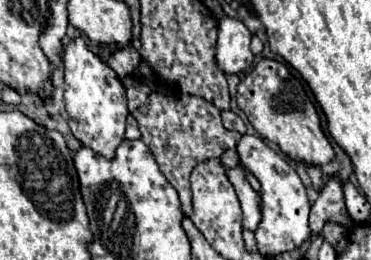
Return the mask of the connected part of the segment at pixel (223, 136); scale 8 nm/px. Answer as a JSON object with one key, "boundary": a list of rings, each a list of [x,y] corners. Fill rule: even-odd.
{"boundary":[[[126,45],[124,49],[116,49],[116,53],[110,53],[108,63],[118,73],[118,77],[126,87],[128,111],[138,121],[142,141],[150,147],[164,177],[178,191],[182,211],[190,217],[192,215],[192,195],[190,195],[192,169],[210,157],[220,157],[226,149],[234,149],[238,143],[234,139],[234,133],[224,129],[220,121],[220,111],[212,103],[204,101],[202,97],[186,95],[168,83],[156,83],[156,79],[146,81],[142,75],[134,75],[134,69],[142,61],[138,51],[132,45]]]}

